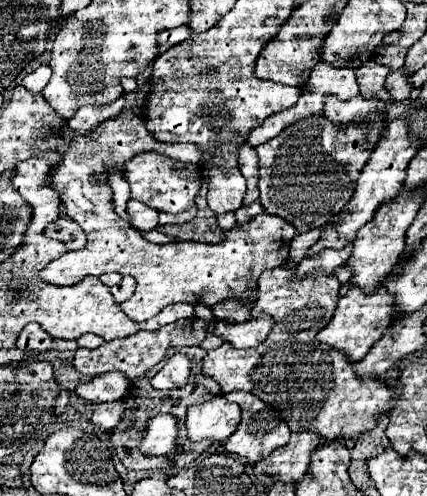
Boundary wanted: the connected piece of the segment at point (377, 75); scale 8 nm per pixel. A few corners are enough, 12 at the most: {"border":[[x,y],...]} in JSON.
{"border":[[374,60],[358,66],[362,98],[394,102],[386,90],[390,68]]}

